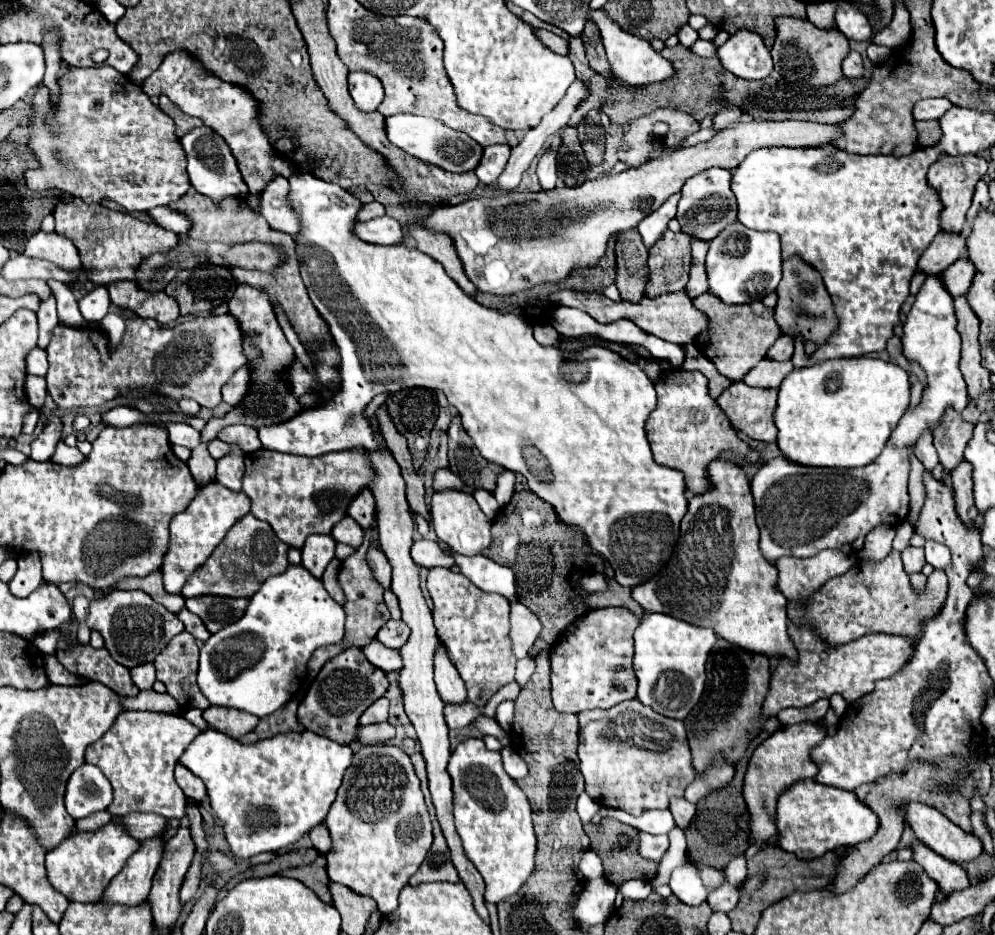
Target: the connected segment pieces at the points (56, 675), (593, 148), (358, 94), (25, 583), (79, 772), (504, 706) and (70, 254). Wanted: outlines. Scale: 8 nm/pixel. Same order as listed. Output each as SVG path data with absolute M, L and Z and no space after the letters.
M47 654L45 656L45 670L47 670L47 678L53 682L53 684L63 684L63 686L79 686L79 684L85 684L83 680L79 680L79 676L67 672L55 654Z
M591 110L581 124L577 124L581 148L591 164L599 164L605 150L605 130L599 122L599 112Z
M349 72L349 94L363 112L373 112L383 102L383 84L369 72Z
M25 552L19 556L19 568L13 580L9 582L9 590L17 598L27 598L39 584L43 583L41 558L37 552Z
M85 762L71 774L65 790L65 808L75 820L99 810L107 810L111 802L111 784L97 766Z
M505 700L505 702L499 704L499 710L497 710L497 714L495 714L495 720L497 720L497 724L503 728L505 734L511 732L511 724L513 724L513 706L515 706L513 700Z
M39 230L33 234L25 246L27 256L41 256L70 274L78 274L83 268L77 248L67 236L57 232Z

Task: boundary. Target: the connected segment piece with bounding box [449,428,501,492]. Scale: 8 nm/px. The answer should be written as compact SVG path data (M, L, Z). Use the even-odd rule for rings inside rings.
M453 428L449 430L449 470L461 476L469 488L485 488L491 492L501 466L485 462L475 452L467 432L463 428Z

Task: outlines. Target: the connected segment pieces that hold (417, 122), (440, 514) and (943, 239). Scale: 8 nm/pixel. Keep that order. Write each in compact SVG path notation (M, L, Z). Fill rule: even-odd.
M395 114L385 118L385 132L389 142L393 142L397 148L405 150L407 154L423 160L425 164L433 164L437 168L443 168L447 172L469 172L473 170L479 160L483 148L469 138L463 132L451 130L443 122L427 116L413 116L413 114Z
M437 492L431 500L431 518L439 540L457 554L481 554L491 542L491 520L481 512L471 492Z
M937 234L929 248L921 254L917 272L923 272L927 276L935 276L943 272L949 264L965 256L965 238L953 236L953 234Z

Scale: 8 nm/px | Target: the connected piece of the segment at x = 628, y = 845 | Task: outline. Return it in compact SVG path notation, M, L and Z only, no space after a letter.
M603 818L599 824L583 824L587 836L591 838L591 850L601 858L603 866L605 866L605 878L615 884L621 886L623 882L627 882L629 878L643 878L643 880L651 880L657 874L657 864L649 862L645 858L641 858L637 854L635 848L635 828L621 824L613 818Z

